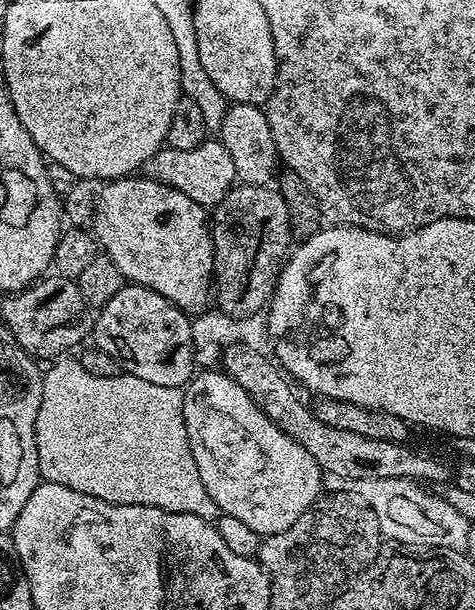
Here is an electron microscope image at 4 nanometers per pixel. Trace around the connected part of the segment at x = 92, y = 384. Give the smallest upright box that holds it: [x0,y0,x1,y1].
[36,359,217,519]

